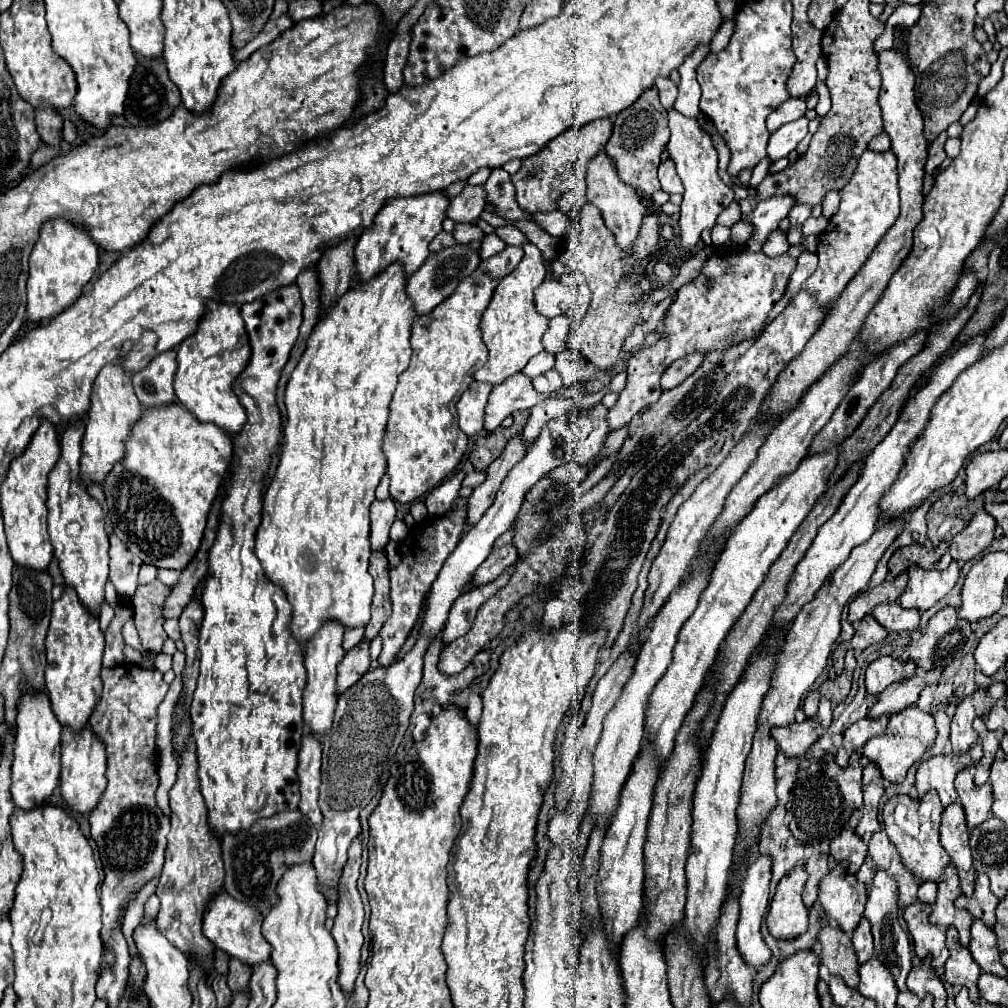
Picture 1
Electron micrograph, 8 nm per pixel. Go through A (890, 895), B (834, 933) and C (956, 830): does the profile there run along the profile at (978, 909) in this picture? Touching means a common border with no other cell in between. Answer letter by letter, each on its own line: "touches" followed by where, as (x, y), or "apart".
A: apart
B: apart
C: touches (973, 887)

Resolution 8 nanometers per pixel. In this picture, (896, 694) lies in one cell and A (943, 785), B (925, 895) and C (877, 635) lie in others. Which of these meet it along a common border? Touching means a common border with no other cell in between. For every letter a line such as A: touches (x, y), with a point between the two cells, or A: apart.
A: apart
B: apart
C: apart

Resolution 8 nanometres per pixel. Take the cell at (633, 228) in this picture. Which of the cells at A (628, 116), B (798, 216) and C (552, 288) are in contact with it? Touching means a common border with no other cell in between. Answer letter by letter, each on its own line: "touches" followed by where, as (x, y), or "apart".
A: touches (617, 173)
B: apart
C: apart

